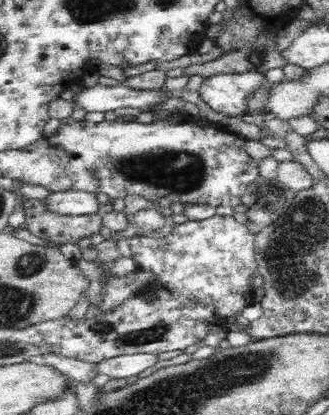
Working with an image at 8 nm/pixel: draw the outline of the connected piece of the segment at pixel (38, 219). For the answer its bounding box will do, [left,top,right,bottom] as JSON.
[21,196,102,249]

